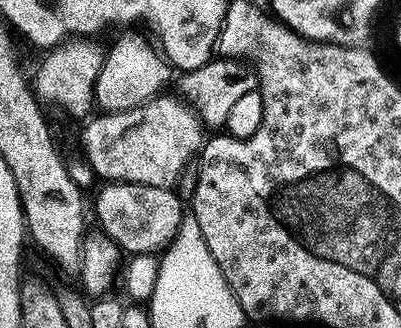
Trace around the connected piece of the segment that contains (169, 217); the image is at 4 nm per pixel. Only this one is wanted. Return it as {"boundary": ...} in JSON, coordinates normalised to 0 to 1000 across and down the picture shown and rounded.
{"boundary":[[[279,558],[257,573],[242,604],[242,665],[254,710],[274,723],[299,765],[334,784],[392,780],[429,750],[461,662],[456,622],[434,576]]]}

